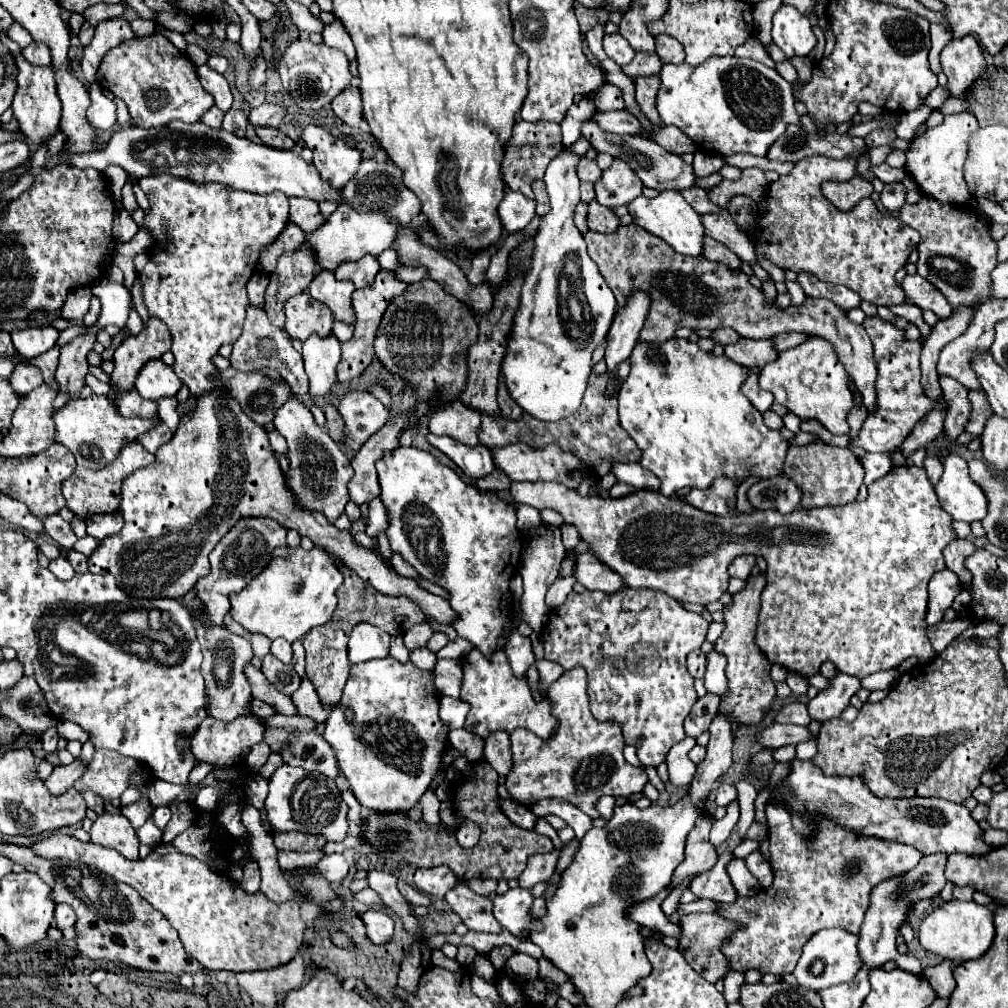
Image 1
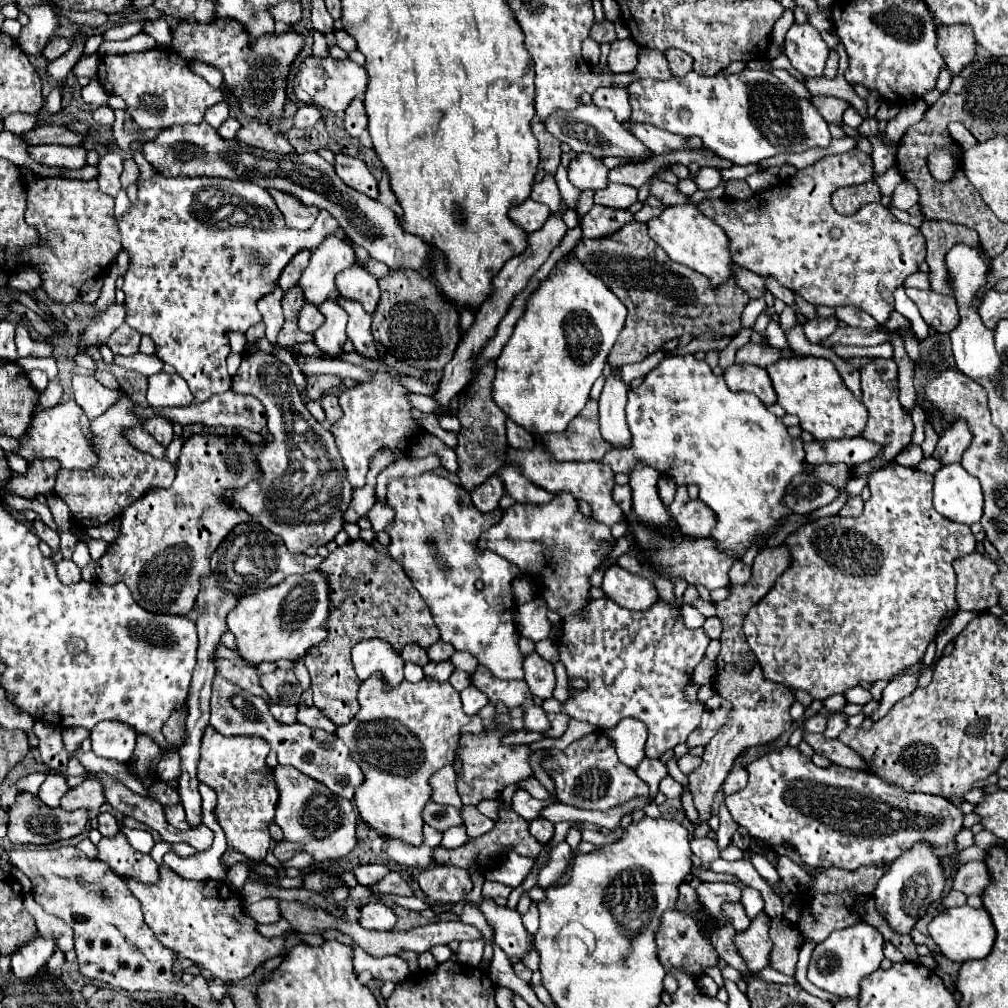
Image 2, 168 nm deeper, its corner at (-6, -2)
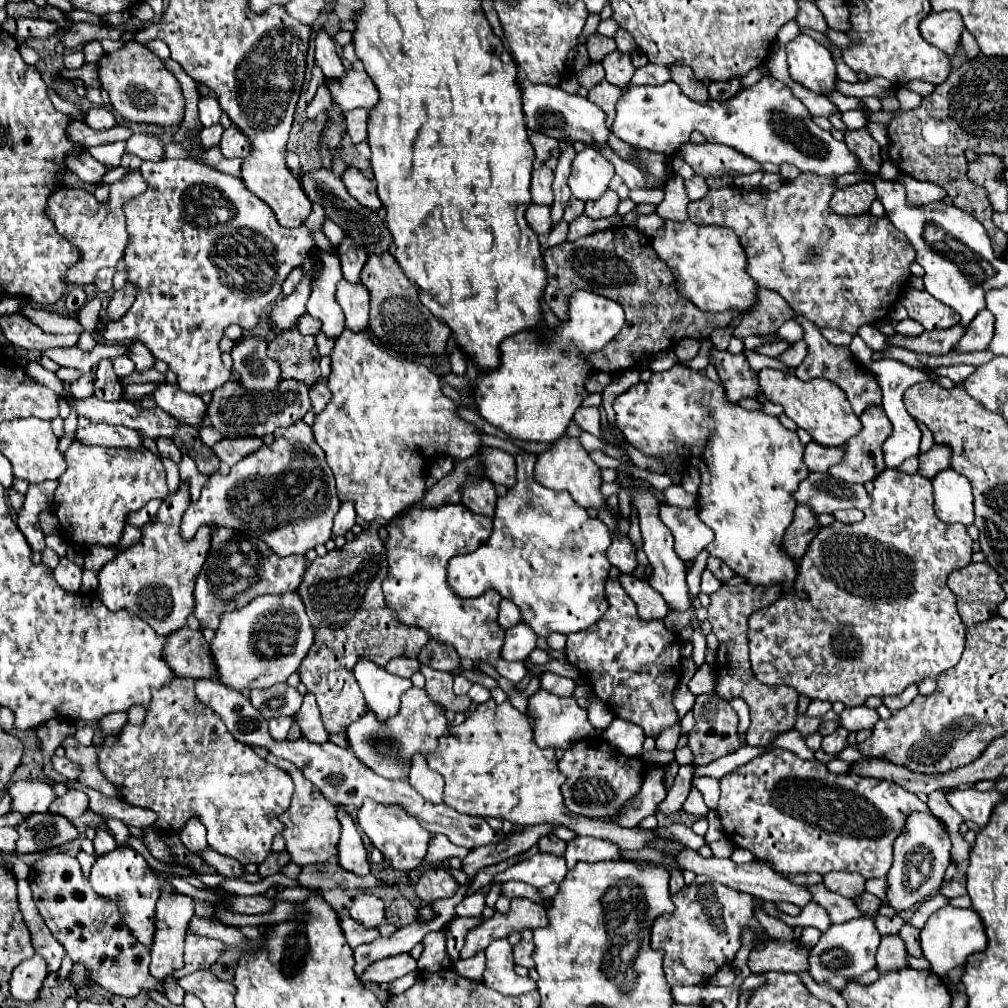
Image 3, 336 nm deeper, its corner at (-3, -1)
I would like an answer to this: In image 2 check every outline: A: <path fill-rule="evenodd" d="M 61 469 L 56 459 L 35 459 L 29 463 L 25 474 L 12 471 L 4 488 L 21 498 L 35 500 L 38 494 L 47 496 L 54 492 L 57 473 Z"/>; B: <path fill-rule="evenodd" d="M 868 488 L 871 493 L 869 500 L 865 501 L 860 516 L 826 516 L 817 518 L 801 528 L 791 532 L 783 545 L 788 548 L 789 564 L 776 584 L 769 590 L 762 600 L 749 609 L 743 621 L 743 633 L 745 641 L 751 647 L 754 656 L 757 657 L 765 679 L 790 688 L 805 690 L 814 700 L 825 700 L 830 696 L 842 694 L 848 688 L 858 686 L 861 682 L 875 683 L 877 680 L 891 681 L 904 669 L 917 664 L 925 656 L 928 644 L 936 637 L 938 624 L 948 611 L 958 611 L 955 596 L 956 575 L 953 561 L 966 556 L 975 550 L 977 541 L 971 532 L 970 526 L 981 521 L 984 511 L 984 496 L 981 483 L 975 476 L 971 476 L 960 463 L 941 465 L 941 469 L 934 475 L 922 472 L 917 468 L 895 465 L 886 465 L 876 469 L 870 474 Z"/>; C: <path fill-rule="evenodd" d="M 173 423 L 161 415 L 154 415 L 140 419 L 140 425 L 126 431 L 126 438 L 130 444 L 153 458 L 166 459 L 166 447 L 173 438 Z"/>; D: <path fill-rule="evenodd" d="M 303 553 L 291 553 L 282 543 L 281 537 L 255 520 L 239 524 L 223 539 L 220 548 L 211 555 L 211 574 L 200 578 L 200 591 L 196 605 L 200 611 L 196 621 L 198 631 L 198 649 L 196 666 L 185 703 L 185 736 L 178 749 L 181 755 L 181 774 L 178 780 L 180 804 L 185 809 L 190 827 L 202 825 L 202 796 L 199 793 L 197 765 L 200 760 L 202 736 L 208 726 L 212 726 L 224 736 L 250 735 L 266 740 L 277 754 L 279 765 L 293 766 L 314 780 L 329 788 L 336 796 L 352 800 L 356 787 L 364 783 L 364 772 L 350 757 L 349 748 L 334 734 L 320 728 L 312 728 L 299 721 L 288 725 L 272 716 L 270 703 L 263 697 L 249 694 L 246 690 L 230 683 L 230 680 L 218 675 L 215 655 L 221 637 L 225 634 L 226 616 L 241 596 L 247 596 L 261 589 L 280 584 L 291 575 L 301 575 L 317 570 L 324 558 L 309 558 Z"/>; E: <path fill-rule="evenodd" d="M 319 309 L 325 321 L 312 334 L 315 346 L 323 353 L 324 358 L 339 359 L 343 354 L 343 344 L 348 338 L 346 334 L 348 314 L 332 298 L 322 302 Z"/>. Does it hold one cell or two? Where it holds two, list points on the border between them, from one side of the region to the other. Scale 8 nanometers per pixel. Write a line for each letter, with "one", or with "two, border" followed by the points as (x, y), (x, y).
A: one
B: two, border (934, 475), (932, 497), (934, 509), (948, 519), (964, 523), (969, 527)
C: two, border (139, 425), (151, 433), (165, 447)
D: two, border (216, 673), (211, 682), (209, 696), (210, 725)
E: one

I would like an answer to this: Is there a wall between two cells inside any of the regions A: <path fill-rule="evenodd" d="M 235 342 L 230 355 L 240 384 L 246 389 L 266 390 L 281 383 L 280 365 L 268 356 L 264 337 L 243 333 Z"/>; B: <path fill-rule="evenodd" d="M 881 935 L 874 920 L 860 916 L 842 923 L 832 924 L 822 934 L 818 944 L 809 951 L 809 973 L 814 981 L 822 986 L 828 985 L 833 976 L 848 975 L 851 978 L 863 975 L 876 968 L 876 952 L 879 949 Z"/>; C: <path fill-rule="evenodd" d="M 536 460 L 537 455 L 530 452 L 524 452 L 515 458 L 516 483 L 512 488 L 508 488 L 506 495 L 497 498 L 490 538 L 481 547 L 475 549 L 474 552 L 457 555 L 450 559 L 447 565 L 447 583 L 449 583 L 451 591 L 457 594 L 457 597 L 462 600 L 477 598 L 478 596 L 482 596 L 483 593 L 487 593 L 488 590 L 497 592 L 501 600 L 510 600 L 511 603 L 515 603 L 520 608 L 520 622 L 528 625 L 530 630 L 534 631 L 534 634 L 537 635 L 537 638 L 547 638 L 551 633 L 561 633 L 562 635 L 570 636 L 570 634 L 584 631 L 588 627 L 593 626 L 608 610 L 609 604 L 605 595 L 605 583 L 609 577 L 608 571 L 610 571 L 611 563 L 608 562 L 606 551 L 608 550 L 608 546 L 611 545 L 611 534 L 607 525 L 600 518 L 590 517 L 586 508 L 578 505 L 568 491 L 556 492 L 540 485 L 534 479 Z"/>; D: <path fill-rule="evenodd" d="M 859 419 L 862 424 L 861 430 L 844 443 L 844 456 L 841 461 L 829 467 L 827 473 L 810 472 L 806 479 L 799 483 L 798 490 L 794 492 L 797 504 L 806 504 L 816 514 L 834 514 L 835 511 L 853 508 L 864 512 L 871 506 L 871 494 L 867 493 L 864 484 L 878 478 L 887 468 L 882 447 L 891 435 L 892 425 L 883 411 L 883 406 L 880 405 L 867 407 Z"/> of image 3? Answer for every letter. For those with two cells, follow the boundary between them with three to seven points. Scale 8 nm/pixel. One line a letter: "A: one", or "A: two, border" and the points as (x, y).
A: one
B: one
C: one
D: two, border (827, 474), (840, 477), (848, 482), (863, 484)

